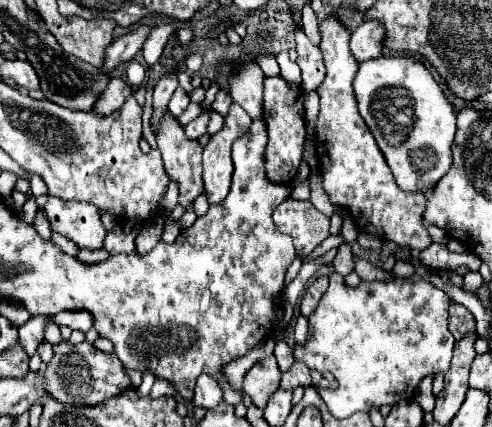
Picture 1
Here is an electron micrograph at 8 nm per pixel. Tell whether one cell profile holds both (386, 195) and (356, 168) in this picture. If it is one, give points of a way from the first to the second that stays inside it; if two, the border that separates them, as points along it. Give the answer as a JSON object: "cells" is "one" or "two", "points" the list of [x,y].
{"cells":"one","points":[[380,187],[372,183]]}

